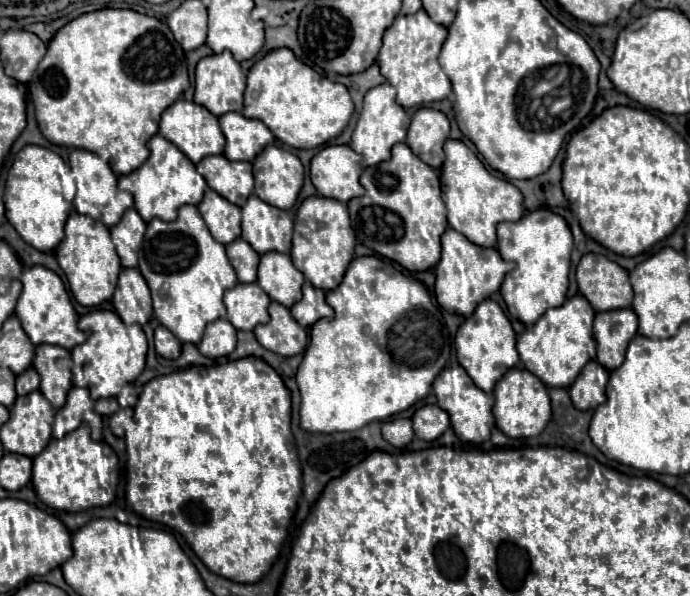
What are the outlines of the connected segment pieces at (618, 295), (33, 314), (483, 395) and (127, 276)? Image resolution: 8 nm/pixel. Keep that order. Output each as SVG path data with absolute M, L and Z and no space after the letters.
M584 254L576 268L576 280L580 294L596 312L616 310L632 304L634 292L628 272L606 256Z
M44 266L24 268L22 276L22 294L18 298L18 306L14 316L22 322L28 338L38 344L56 344L62 348L74 348L78 342L84 342L86 336L78 330L78 314L74 312L72 299L65 288L60 276Z
M462 366L444 368L442 374L438 374L438 378L434 382L434 392L438 398L438 406L442 406L442 410L446 410L450 414L450 422L452 422L456 434L462 438L462 442L480 444L490 438L490 430L494 426L494 416L492 416L494 396L480 390Z
M124 268L112 298L116 314L126 324L146 324L152 316L150 288L138 268Z

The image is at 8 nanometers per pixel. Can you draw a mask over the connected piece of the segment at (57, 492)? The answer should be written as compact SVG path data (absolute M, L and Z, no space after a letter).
M82 422L64 438L52 438L50 444L32 458L32 484L38 498L56 510L78 512L94 506L108 506L118 486L118 458L106 442L94 442L90 428Z

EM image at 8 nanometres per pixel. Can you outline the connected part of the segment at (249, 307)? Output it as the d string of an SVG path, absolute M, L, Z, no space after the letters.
M236 284L226 290L224 304L228 308L228 322L236 330L252 330L256 324L268 322L268 294L256 284Z

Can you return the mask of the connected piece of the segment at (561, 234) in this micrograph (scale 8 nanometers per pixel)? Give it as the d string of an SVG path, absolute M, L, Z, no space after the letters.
M532 210L524 214L518 222L500 222L498 224L498 252L504 260L516 262L516 268L510 270L502 282L502 298L506 302L506 308L514 320L520 320L524 324L534 324L550 306L560 306L566 298L568 290L568 272L570 272L570 252L572 252L572 232L566 224L566 220L560 214L554 214L550 210Z

